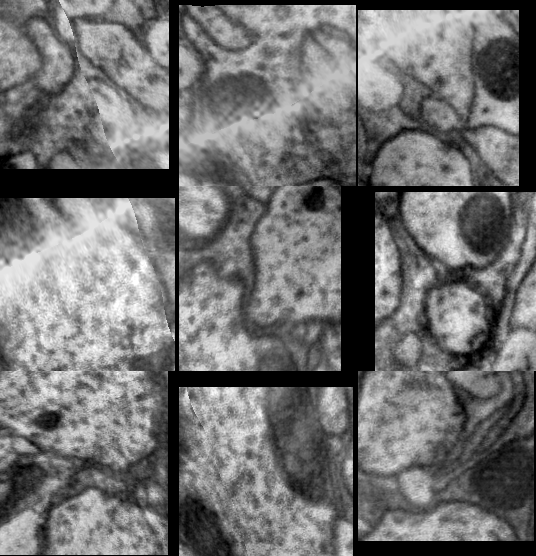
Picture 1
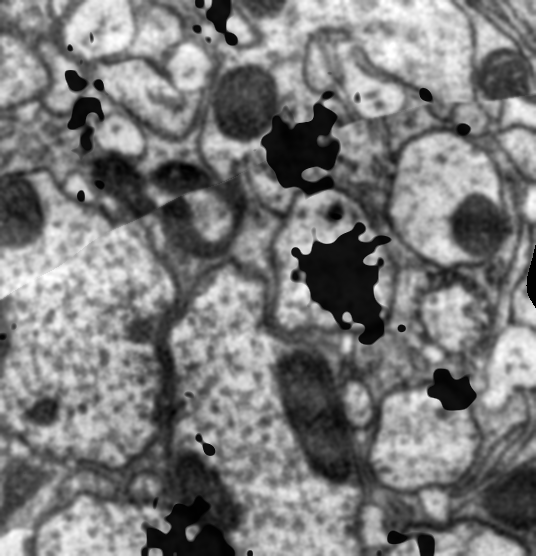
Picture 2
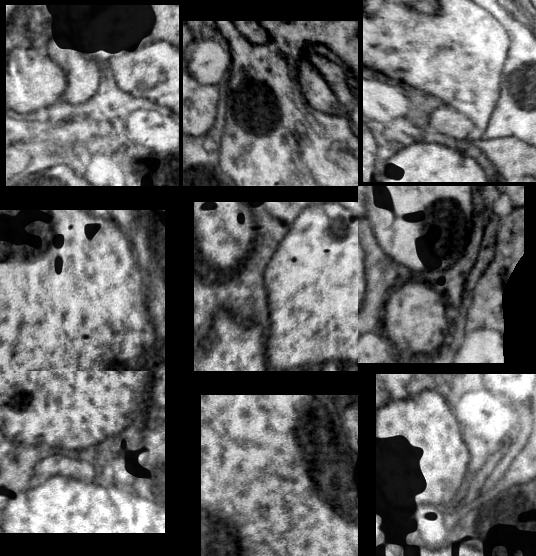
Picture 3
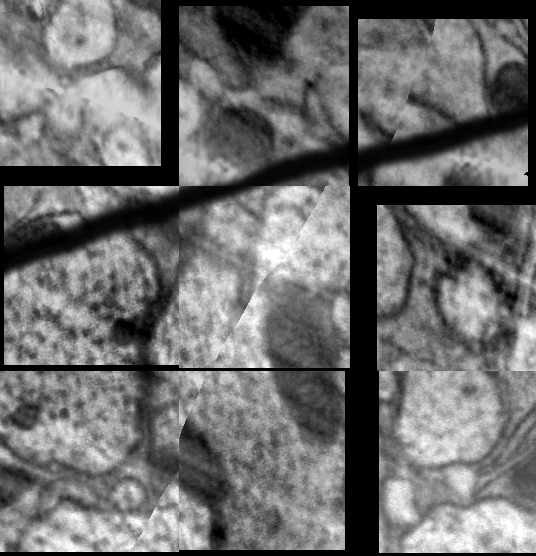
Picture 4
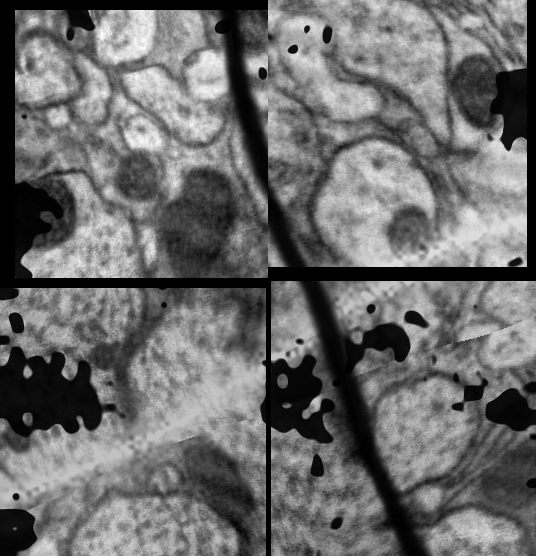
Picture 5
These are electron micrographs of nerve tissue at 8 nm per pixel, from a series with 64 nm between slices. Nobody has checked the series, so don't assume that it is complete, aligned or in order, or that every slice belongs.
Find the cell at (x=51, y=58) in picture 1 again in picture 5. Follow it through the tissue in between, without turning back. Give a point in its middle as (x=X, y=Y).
(x=90, y=109)

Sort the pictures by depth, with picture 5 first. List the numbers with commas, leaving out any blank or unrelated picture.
5, 4, 2, 1, 3

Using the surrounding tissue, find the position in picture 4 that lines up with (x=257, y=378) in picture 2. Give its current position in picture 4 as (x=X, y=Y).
(x=247, y=342)

